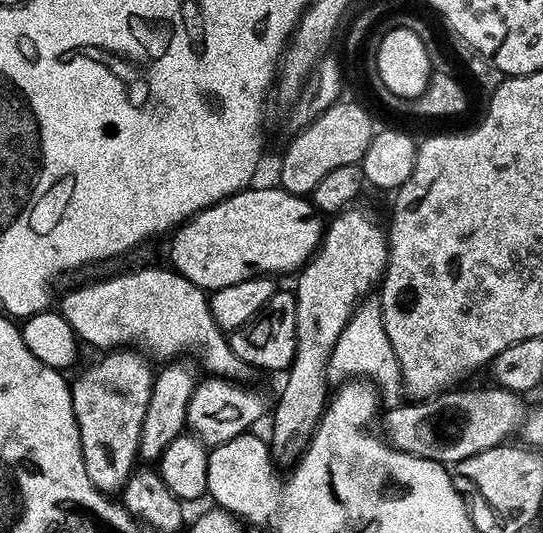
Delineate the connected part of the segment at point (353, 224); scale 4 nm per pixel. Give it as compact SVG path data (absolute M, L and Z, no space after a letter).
M352 206L347 210L341 211L339 215L335 217L336 220L333 224L327 225L324 239L316 253L303 268L299 269L298 275L295 277L296 285L294 285L294 291L296 293L296 309L298 310L298 330L296 331L296 357L292 363L291 368L287 369L286 376L288 376L288 382L284 386L284 390L280 396L280 405L276 408L276 425L272 428L272 434L270 436L270 444L280 444L280 448L284 448L284 452L296 452L301 453L304 451L311 435L316 431L316 425L320 423L325 407L330 399L330 391L328 392L328 380L330 381L330 361L332 358L332 351L334 346L338 342L338 338L342 334L342 330L350 322L353 312L356 311L358 305L369 295L368 292L377 287L383 281L384 270L388 267L388 237L385 229L380 228L380 224L371 216L368 212L363 212L360 206Z

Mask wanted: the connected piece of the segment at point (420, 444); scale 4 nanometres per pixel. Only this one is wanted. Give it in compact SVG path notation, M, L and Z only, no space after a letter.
M499 386L489 387L484 396L479 395L478 388L452 391L456 390L445 391L423 402L400 402L389 407L392 409L384 416L384 428L392 447L427 460L438 460L445 466L456 466L461 460L503 444L511 437L508 436L512 432L511 425L517 421L512 392Z

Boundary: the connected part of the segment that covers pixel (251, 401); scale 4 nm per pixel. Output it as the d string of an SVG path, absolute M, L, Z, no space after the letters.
M212 376L199 381L190 398L188 423L191 435L206 446L225 444L234 438L245 435L264 416L268 404L256 388L247 388L248 384L235 379Z

